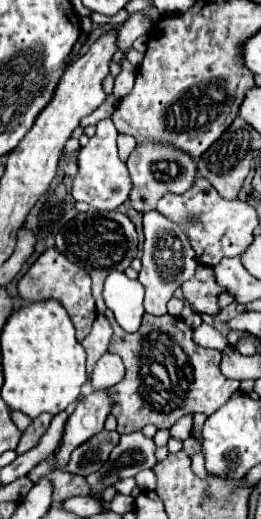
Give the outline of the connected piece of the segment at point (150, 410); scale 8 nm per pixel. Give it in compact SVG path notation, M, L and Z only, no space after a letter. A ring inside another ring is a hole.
M109 309L105 311L105 317L113 327L109 351L117 353L125 365L123 381L111 387L111 413L117 419L119 435L139 431L147 423L153 423L159 429L171 429L173 423L187 413L211 415L239 391L239 381L225 379L219 371L221 353L199 347L193 341L193 329L187 327L181 317L171 317L169 313L161 317L145 315L137 333L125 333L115 323ZM169 369L175 369L175 379L171 379Z

